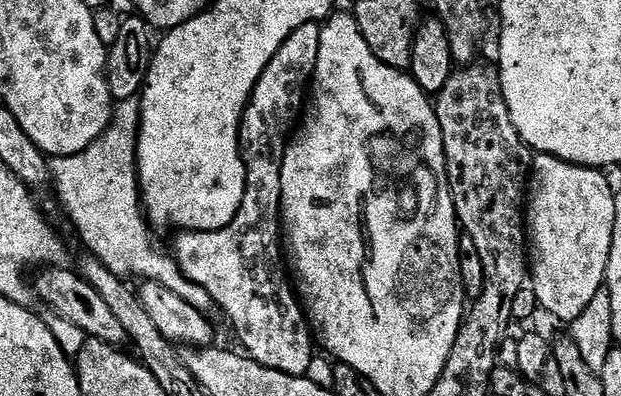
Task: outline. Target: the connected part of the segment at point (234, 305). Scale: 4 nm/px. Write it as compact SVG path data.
M306 22L301 24L301 28L297 28L287 37L285 44L281 44L281 48L277 52L277 56L273 56L273 60L269 60L269 64L265 68L265 72L261 72L261 76L255 85L255 91L251 93L251 100L247 104L247 111L243 114L241 123L241 149L243 151L243 163L247 169L247 183L245 184L245 196L243 197L243 208L237 212L235 220L220 230L205 230L202 232L183 232L178 236L175 242L175 251L173 257L179 263L181 272L190 282L196 282L201 288L205 288L205 292L209 292L209 296L215 301L216 307L225 317L231 321L231 326L235 329L235 334L239 337L242 349L248 358L254 360L257 364L261 364L265 368L273 368L277 372L285 372L286 374L306 375L313 366L313 353L311 354L311 342L313 346L313 331L307 321L307 316L303 312L302 305L297 297L296 291L293 289L292 279L289 277L289 270L283 267L283 254L285 258L285 250L281 245L281 164L283 163L283 152L288 145L288 135L292 133L293 127L300 121L302 110L305 106L305 95L309 90L309 83L315 77L315 69L317 68L317 52L321 48L321 26L317 22Z

